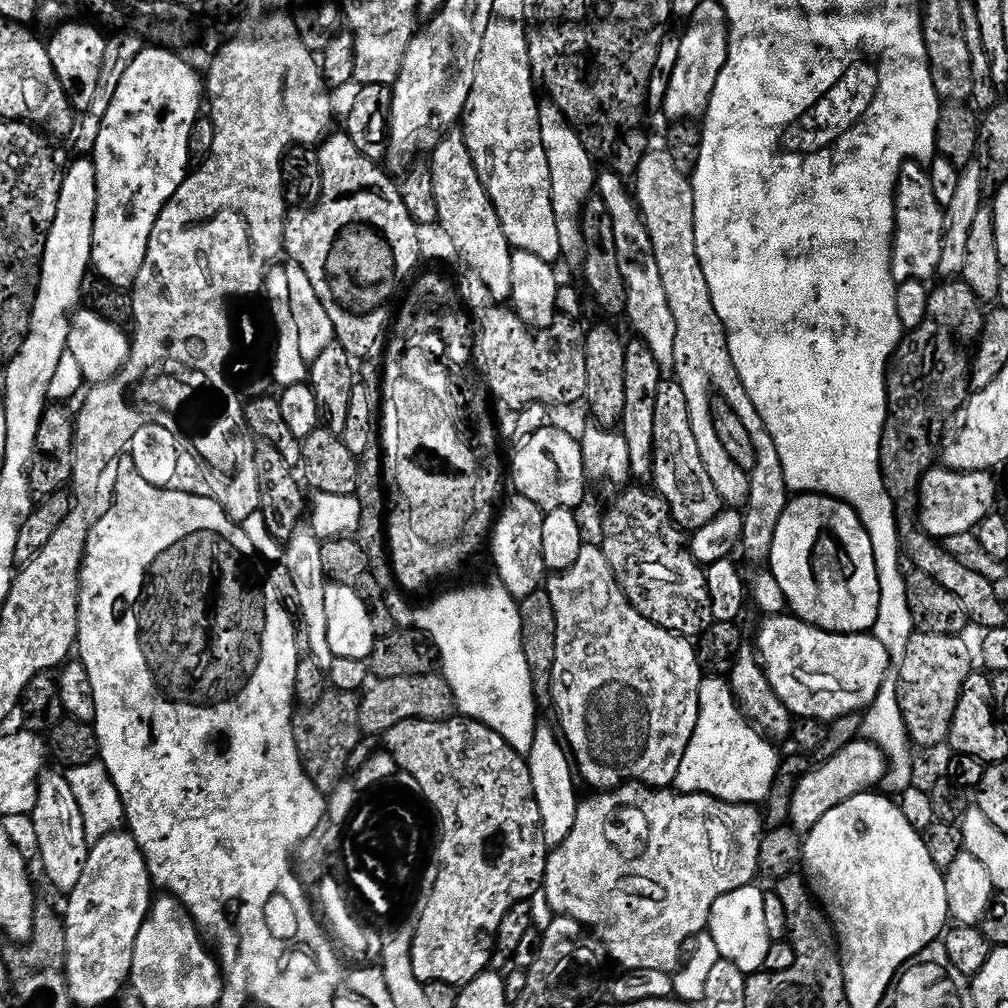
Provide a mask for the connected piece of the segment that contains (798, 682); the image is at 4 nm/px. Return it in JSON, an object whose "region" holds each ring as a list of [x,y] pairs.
{"region":[[[795,614],[768,616],[764,621],[754,648],[774,694],[793,717],[831,722],[871,708],[894,664],[875,634],[827,632]]]}

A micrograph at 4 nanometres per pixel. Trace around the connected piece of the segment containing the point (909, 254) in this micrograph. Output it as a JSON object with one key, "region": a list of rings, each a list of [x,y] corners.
{"region":[[[920,162],[904,164],[896,183],[896,235],[892,242],[892,276],[897,285],[911,280],[928,282],[939,273],[945,227],[946,212],[934,198],[928,168]]]}

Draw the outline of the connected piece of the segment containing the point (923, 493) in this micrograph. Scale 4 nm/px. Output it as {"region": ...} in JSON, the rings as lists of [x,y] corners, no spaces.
{"region":[[[943,466],[932,467],[920,478],[920,528],[937,542],[975,530],[997,507],[994,477],[992,472],[955,472]]]}

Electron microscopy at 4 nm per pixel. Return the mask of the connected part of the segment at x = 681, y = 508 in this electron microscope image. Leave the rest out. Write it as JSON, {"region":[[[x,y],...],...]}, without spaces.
{"region":[[[676,382],[661,383],[658,390],[658,406],[654,406],[654,450],[656,457],[652,476],[656,480],[655,491],[667,502],[677,528],[693,534],[718,518],[722,503],[698,454],[686,397],[682,386]]]}

